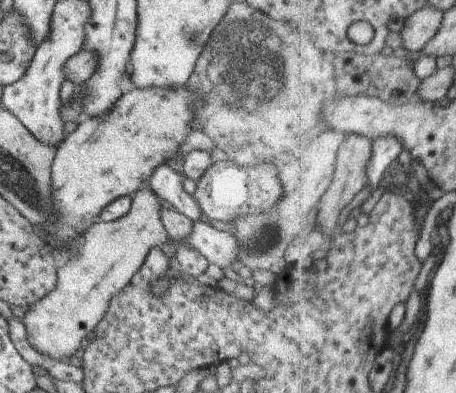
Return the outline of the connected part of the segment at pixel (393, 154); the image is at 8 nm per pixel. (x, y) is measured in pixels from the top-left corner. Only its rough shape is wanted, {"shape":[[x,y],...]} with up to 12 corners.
{"shape":[[388,135],[373,141],[368,165],[369,182],[376,185],[388,175],[404,145]]}

